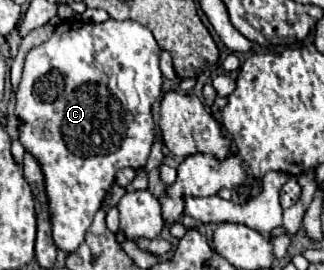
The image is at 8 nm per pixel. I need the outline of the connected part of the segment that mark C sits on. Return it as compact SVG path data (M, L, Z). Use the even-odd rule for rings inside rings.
M108 19L106 23L86 23L86 21L62 21L60 25L56 25L52 37L34 47L28 55L26 55L26 63L24 63L24 73L22 73L22 81L16 93L16 117L22 121L18 125L18 141L24 145L24 149L38 161L42 175L44 175L44 187L46 187L46 197L48 197L48 211L50 211L50 225L52 225L52 239L54 245L58 249L62 249L64 253L72 253L78 249L78 245L84 239L86 229L90 227L96 211L100 209L106 193L110 191L110 187L114 185L114 177L118 173L118 169L122 167L144 167L146 159L150 155L152 149L152 141L155 138L154 119L152 119L152 103L162 94L162 78L163 74L160 71L160 47L152 35L150 29L142 27L140 23L134 21L114 21ZM112 131L126 131L120 133L120 139L112 139Z

